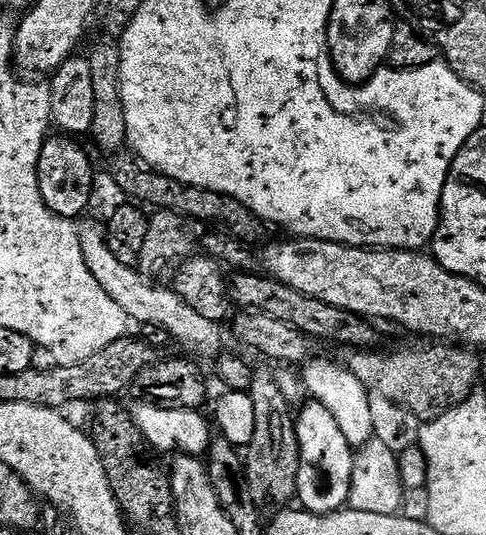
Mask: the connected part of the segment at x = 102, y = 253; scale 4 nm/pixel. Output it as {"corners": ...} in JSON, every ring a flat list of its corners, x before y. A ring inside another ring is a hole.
{"corners":[[101,222,99,223,82,223,77,224,78,240,80,249,84,253,84,261,100,281,100,285,124,309,124,313,135,324,141,325,151,323,152,325,164,325,168,329,171,340,187,343,190,347,195,347,198,351,216,351,223,350,222,346,222,327,217,323,208,321,208,317,200,317,188,301,184,301,169,286,159,285,151,281,135,269,129,262,118,258,118,254,110,247,106,241,106,233],[131,267,131,268,130,268]]}

